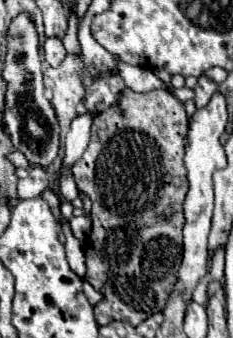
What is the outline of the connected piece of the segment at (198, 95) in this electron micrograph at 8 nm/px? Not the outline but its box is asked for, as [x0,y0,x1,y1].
[195,74,217,108]

